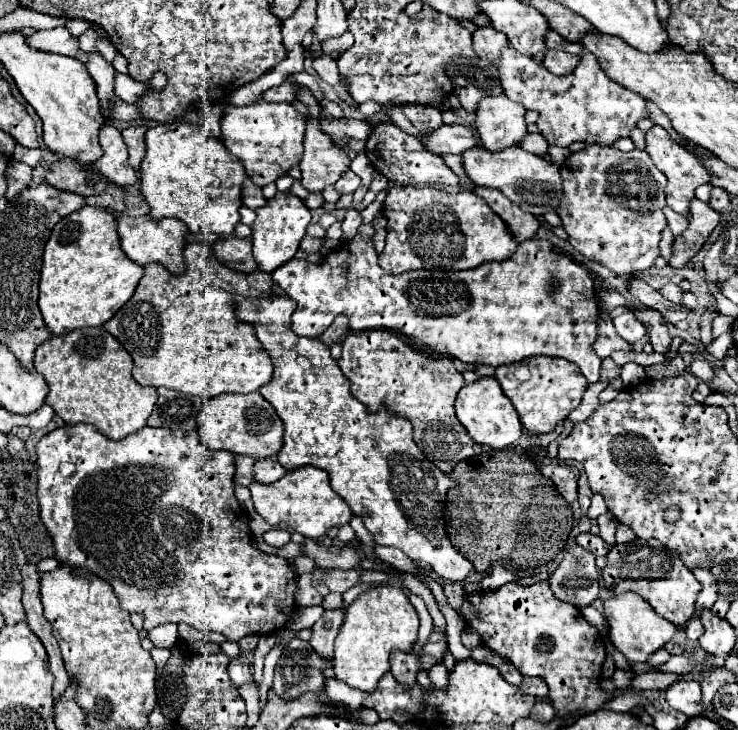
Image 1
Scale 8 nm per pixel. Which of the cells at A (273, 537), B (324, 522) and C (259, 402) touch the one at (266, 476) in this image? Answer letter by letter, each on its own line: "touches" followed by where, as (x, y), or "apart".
A: apart
B: touches (270, 482)
C: touches (266, 458)

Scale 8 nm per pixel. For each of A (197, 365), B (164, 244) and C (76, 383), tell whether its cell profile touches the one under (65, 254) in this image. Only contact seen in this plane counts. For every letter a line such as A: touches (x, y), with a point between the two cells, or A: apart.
A: touches (129, 297)
B: touches (122, 248)
C: touches (75, 329)

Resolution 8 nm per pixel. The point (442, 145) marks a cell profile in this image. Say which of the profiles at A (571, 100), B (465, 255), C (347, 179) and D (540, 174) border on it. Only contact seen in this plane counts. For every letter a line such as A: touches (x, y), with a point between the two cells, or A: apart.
A: apart
B: apart
C: apart
D: touches (469, 149)

